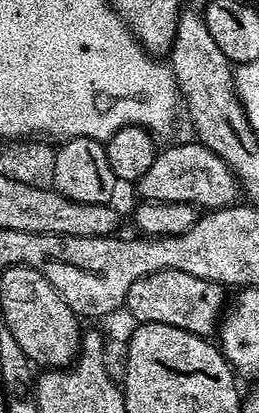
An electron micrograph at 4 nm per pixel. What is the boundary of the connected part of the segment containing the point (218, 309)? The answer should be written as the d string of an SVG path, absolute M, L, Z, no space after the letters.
M161 270L157 274L137 278L137 282L129 286L125 308L131 311L132 321L140 324L161 322L207 338L216 331L225 311L223 292L224 285L215 284L212 280L202 280L181 270Z

